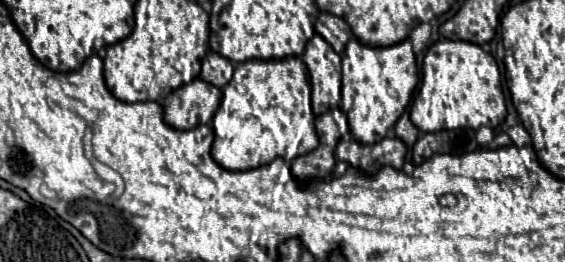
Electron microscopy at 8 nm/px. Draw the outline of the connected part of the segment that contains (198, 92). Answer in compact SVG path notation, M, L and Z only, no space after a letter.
M202 79L178 87L164 99L164 121L172 129L188 131L196 125L208 125L220 107L222 91Z

